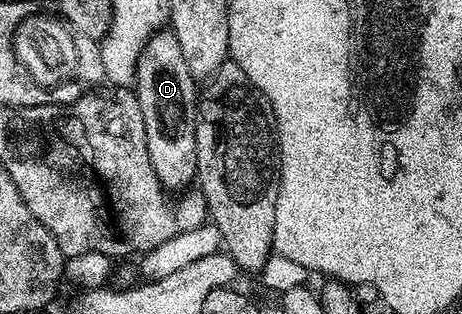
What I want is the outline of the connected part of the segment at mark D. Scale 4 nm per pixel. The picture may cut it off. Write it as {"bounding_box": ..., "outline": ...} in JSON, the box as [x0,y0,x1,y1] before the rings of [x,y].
{"bounding_box":[134,30,198,190],"outline":[[[159,30],[146,43],[138,59],[134,75],[138,105],[143,111],[145,129],[148,130],[148,158],[163,188],[186,190],[195,183],[198,175],[196,162],[196,81],[184,62],[180,42],[173,31]]]}

